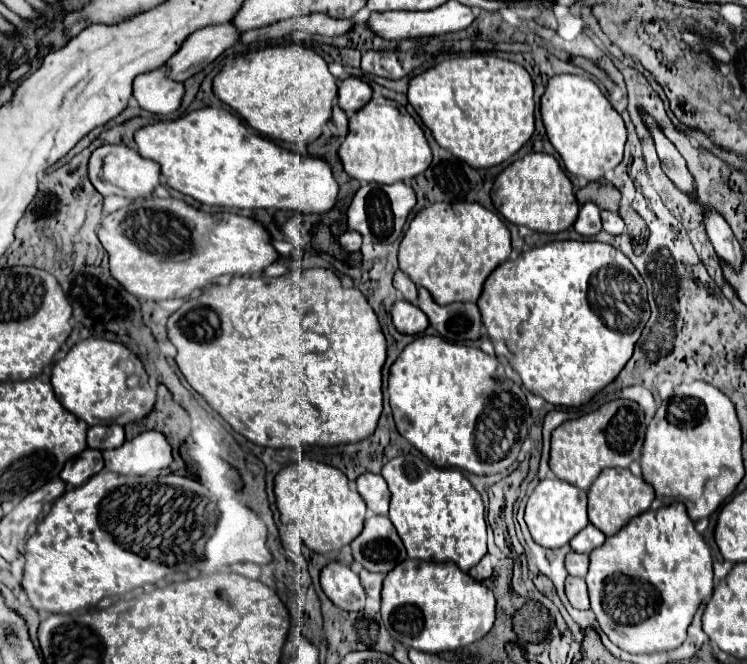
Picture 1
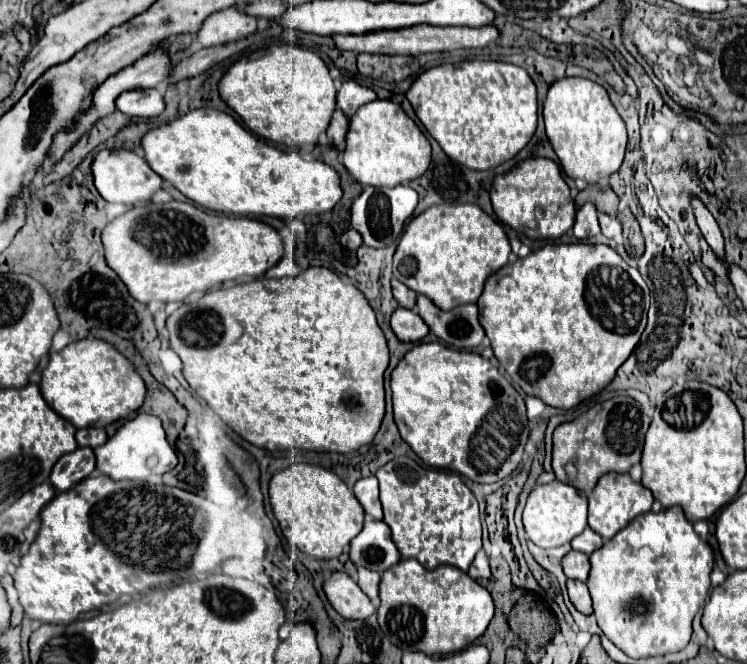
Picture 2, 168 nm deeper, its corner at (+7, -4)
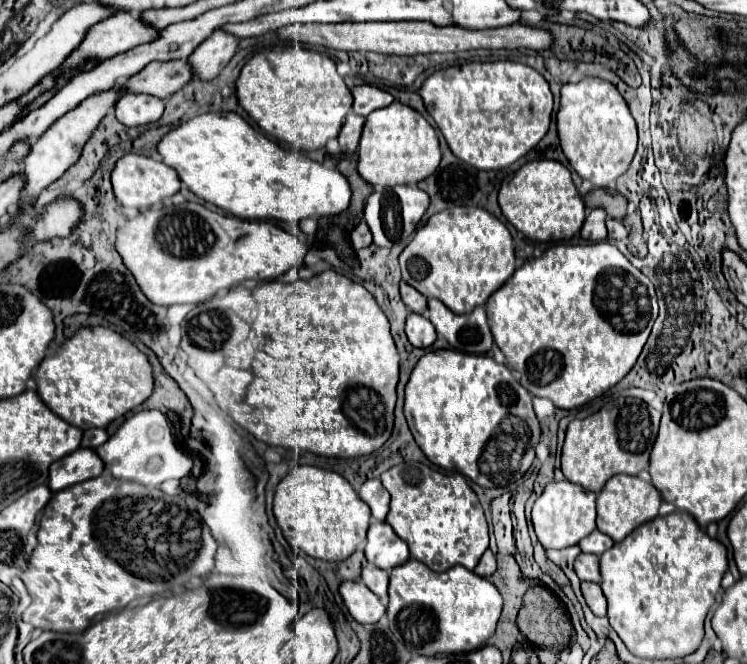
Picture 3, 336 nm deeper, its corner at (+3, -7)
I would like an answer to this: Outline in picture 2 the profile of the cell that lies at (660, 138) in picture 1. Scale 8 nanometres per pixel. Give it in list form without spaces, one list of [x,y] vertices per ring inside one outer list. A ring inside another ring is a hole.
[[[696,200],[696,222],[700,224],[700,230],[706,238],[706,242],[710,244],[710,248],[716,252],[716,256],[720,260],[724,260],[726,256],[726,250],[724,250],[724,236],[722,236],[722,230],[718,226],[718,222],[710,216],[710,212],[706,210],[706,206],[702,206],[698,200]]]

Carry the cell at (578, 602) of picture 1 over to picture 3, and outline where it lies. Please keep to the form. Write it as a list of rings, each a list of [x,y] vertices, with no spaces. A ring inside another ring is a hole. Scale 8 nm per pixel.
[[[584,581],[580,585],[580,589],[582,589],[582,595],[584,595],[590,611],[594,615],[598,615],[598,617],[604,617],[606,615],[606,599],[604,599],[604,593],[602,593],[600,585],[598,583],[586,583]]]

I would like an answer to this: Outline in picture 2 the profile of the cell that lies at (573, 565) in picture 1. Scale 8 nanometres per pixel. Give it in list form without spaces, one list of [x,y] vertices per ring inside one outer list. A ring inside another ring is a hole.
[[[568,552],[562,560],[562,566],[564,566],[564,574],[568,578],[576,578],[580,582],[586,582],[588,578],[588,572],[590,572],[590,562],[588,562],[588,556],[582,554],[582,552]]]

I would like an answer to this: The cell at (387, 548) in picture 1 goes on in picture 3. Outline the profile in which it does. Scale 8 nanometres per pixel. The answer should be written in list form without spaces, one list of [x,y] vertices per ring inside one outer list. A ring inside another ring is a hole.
[[[388,523],[370,525],[364,555],[368,563],[384,571],[398,567],[410,559],[408,545],[394,533],[394,529]]]

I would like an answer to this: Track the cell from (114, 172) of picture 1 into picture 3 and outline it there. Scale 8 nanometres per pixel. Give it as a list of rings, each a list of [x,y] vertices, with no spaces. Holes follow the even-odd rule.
[[[128,153],[128,155],[124,155],[116,161],[116,165],[112,169],[112,175],[110,175],[110,181],[112,181],[112,189],[114,189],[114,195],[116,195],[118,203],[124,205],[124,207],[156,205],[158,201],[178,193],[180,185],[182,185],[176,171],[172,171],[168,165],[164,165],[160,161],[154,161],[152,157],[136,155],[136,153]]]

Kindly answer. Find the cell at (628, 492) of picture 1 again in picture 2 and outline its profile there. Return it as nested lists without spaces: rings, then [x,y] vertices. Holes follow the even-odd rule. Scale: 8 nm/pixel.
[[[606,474],[598,480],[594,490],[588,494],[588,524],[594,532],[598,532],[604,540],[612,538],[618,530],[622,530],[630,520],[634,520],[640,514],[650,512],[652,508],[652,492],[644,488],[640,482],[634,482],[630,474]]]

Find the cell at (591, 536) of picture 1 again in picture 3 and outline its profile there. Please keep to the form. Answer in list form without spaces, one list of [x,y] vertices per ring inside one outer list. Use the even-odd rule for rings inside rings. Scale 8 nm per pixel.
[[[596,529],[596,531],[592,531],[588,537],[584,537],[578,545],[580,545],[580,549],[582,549],[584,553],[602,555],[606,549],[610,549],[610,547],[614,545],[614,541],[612,541],[608,535],[604,535],[604,533],[600,533],[600,531]]]

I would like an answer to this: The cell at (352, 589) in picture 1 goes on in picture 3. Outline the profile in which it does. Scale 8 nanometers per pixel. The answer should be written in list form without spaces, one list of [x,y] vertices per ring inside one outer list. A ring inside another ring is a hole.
[[[346,581],[338,591],[346,609],[358,623],[378,623],[378,619],[386,613],[386,607],[364,583]]]

